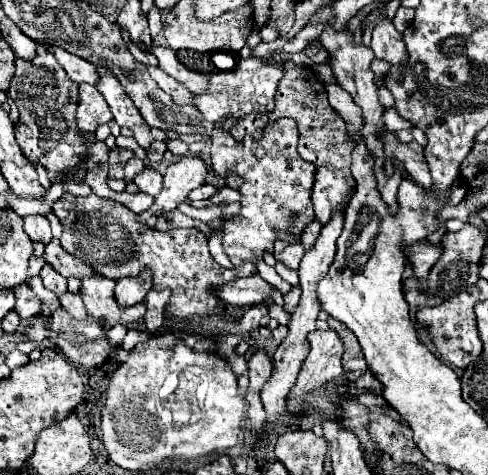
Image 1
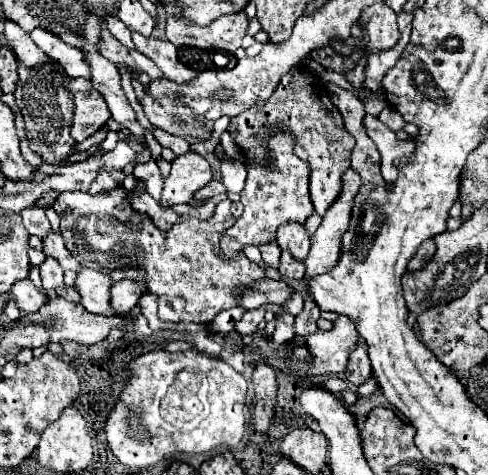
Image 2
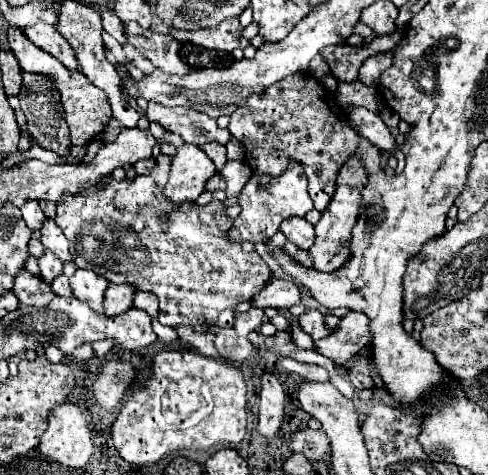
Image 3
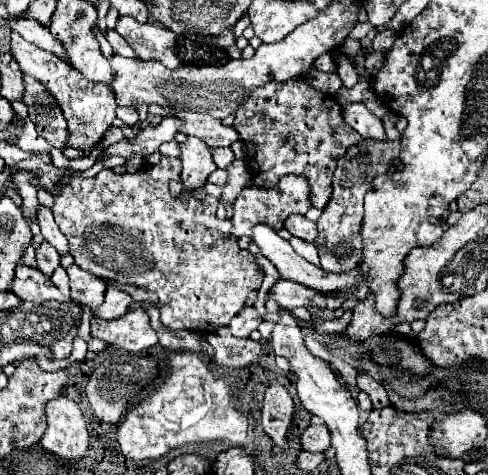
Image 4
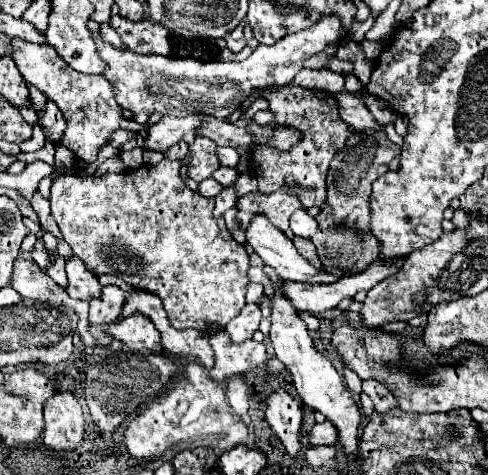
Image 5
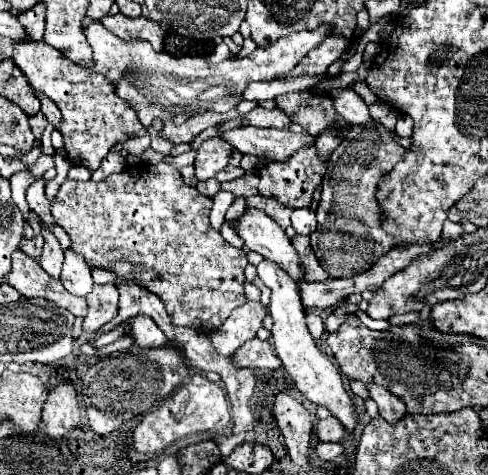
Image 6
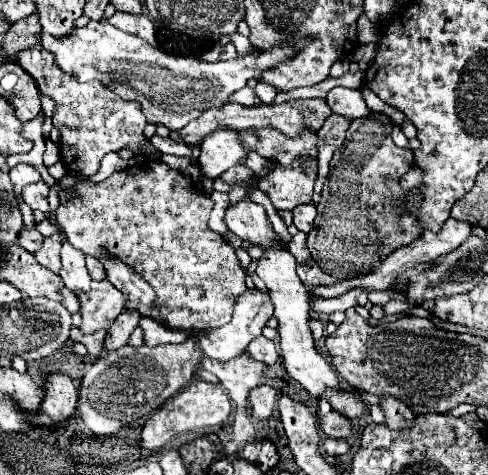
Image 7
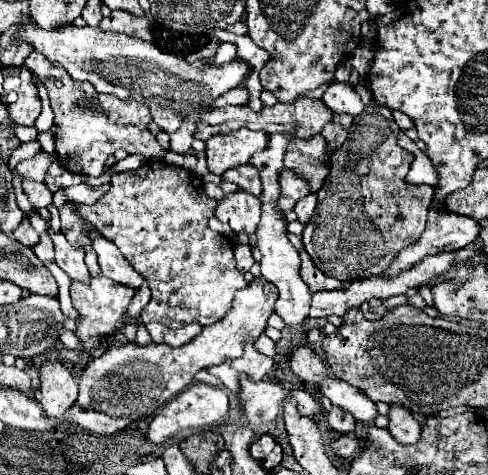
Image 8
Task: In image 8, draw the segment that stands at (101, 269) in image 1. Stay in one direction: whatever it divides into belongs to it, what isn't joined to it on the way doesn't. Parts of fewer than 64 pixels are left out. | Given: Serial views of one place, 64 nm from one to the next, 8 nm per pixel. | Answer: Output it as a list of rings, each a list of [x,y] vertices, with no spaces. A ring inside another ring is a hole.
[[[146,162],[136,170],[114,174],[110,192],[92,206],[82,204],[80,216],[68,204],[60,208],[62,234],[70,242],[78,246],[90,244],[80,224],[80,218],[84,218],[112,240],[124,258],[150,280],[152,300],[140,314],[142,324],[160,322],[178,328],[198,320],[210,326],[224,318],[234,292],[248,284],[244,274],[236,270],[232,240],[208,228],[216,202],[206,196],[202,186],[194,188],[186,180],[196,180],[196,176],[180,166]]]

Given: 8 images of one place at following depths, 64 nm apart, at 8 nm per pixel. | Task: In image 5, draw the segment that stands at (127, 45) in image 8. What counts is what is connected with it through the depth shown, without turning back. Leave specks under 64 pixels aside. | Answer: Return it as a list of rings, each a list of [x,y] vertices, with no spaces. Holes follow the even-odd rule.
[[[326,16],[320,24],[308,30],[288,34],[272,46],[260,44],[242,62],[202,62],[194,58],[168,58],[156,54],[138,54],[128,48],[116,48],[102,38],[100,32],[92,32],[98,56],[104,60],[104,76],[112,82],[116,100],[124,110],[134,112],[134,122],[146,126],[152,112],[184,116],[188,112],[208,112],[216,118],[228,118],[256,86],[276,86],[290,82],[302,68],[308,56],[322,52],[328,44],[340,40],[340,20]]]

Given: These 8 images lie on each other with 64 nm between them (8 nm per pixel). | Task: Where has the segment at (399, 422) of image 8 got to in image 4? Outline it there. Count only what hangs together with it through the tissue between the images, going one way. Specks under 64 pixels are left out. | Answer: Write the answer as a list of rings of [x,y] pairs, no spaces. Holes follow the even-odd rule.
[[[362,372],[358,374],[356,380],[358,380],[358,390],[362,390],[362,392],[366,392],[370,396],[376,410],[382,410],[382,408],[390,406],[388,394],[386,394],[386,390],[384,390],[384,386],[380,382],[376,382],[374,378],[370,378],[370,376],[362,374]]]

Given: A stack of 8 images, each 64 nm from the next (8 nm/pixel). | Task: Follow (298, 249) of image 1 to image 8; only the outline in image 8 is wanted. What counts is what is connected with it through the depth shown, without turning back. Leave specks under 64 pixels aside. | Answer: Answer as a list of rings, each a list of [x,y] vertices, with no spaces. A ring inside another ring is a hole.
[[[308,194],[308,196],[304,196],[304,198],[294,206],[294,212],[298,214],[298,220],[300,220],[302,224],[308,224],[310,218],[312,218],[314,208],[316,208],[316,194]]]

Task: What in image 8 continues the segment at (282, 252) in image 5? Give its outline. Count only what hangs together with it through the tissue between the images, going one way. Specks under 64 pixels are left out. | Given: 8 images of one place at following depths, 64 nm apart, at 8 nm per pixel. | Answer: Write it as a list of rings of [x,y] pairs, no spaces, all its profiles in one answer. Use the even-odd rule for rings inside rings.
[[[238,188],[218,202],[214,216],[220,222],[230,224],[234,232],[252,234],[256,232],[256,224],[260,222],[260,200],[244,188]]]

